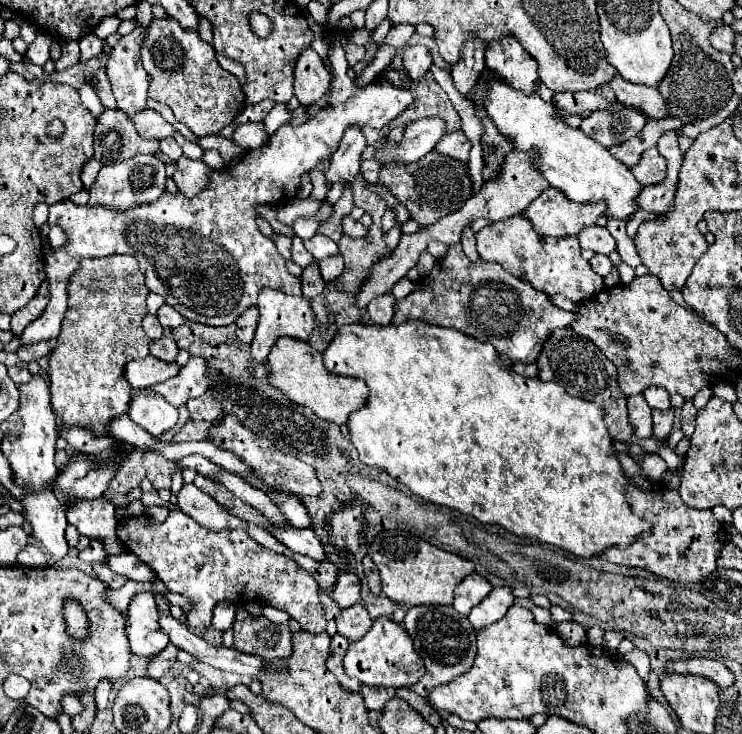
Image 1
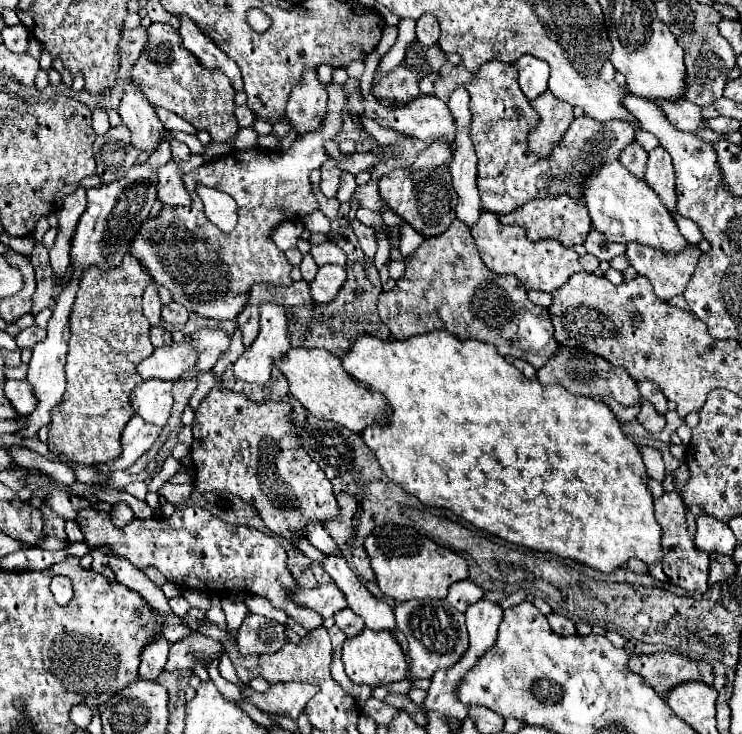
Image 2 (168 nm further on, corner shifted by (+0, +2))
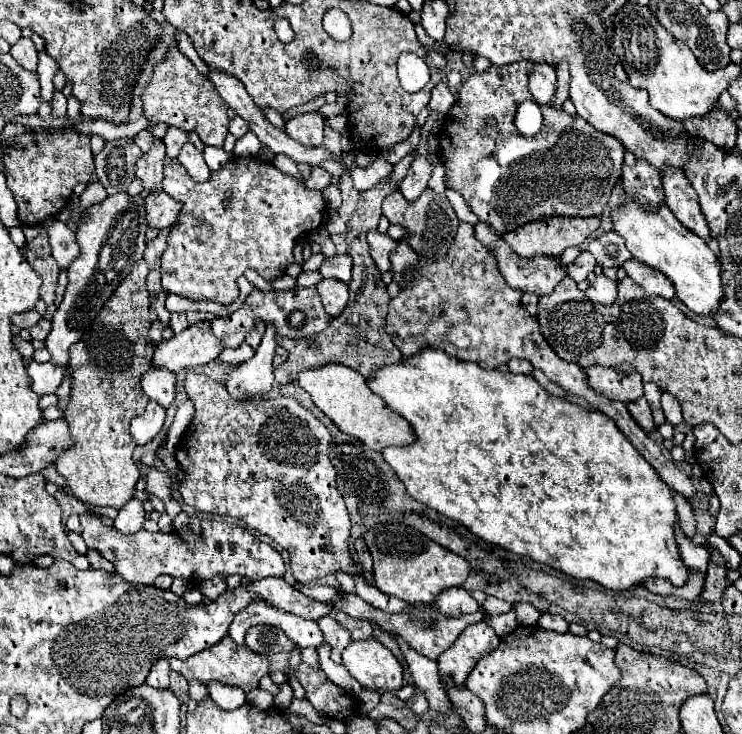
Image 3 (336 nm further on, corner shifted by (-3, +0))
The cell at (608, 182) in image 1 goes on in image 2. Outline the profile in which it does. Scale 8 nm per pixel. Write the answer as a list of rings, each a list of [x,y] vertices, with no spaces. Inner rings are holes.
[[[619,159],[601,165],[597,171],[589,173],[583,181],[583,203],[589,211],[593,227],[613,243],[645,243],[655,249],[683,251],[689,243],[681,237],[669,209],[663,205],[659,195],[643,181],[633,177]]]

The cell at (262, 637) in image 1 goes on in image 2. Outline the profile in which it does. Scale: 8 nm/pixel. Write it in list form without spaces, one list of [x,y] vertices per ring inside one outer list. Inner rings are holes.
[[[251,613],[241,623],[237,635],[237,647],[241,655],[275,653],[285,645],[285,641],[285,627],[281,623]]]

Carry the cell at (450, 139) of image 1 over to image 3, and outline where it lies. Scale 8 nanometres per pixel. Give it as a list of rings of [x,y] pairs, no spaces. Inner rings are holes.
[[[418,157],[410,163],[410,169],[406,173],[406,177],[400,181],[398,191],[408,199],[408,201],[416,201],[420,197],[420,193],[426,189],[428,179],[432,173],[432,165],[428,161],[428,157]]]

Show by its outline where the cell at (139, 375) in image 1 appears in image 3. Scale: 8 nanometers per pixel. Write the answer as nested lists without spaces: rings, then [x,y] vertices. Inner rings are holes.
[[[208,321],[190,325],[186,331],[156,345],[152,365],[166,367],[172,373],[210,363],[222,353],[222,341],[210,331]]]

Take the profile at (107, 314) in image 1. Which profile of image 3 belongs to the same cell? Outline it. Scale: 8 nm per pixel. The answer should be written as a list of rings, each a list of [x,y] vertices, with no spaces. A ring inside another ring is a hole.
[[[138,261],[130,275],[106,301],[90,331],[70,347],[72,399],[64,411],[74,445],[54,463],[76,499],[92,507],[120,509],[134,497],[138,467],[132,461],[136,447],[130,435],[130,421],[142,415],[148,399],[140,387],[142,375],[152,365],[154,343],[150,343],[150,301],[146,291],[146,261]]]

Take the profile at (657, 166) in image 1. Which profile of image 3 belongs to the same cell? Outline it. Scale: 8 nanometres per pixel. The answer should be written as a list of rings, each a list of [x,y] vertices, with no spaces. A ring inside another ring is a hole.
[[[666,167],[666,171],[662,173],[662,183],[666,193],[666,205],[676,215],[676,219],[686,225],[692,233],[700,235],[700,239],[710,241],[710,227],[700,211],[698,195],[686,175],[676,167]]]

